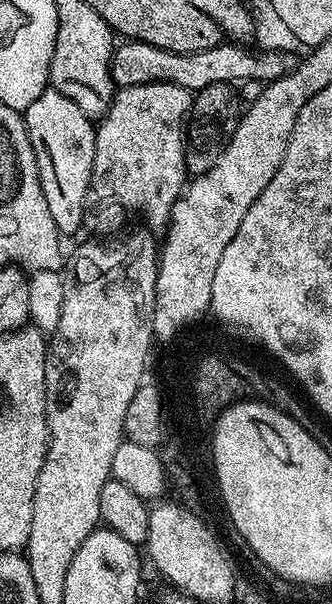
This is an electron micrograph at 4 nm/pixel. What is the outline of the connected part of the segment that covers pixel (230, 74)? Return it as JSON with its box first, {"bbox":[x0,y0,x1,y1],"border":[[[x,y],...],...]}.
{"bbox":[109,41,295,93],"border":[[[121,41],[113,48],[109,62],[109,73],[113,78],[114,88],[134,87],[148,83],[174,83],[191,93],[207,89],[207,85],[227,83],[260,83],[275,81],[295,66],[295,58],[289,51],[248,51],[245,45],[233,41],[223,41],[215,49],[203,49],[203,53],[171,53],[155,45],[136,41]]]}

